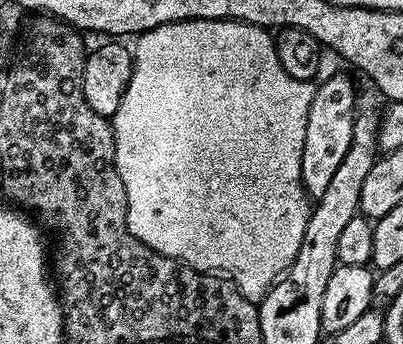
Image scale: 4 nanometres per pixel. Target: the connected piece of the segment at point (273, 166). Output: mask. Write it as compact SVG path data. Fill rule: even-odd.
M185 20L156 26L141 33L132 44L134 65L130 81L124 90L124 98L112 117L114 165L118 168L126 191L128 231L154 252L170 256L173 260L181 260L183 264L196 268L199 272L221 274L229 278L239 292L255 302L261 301L267 290L296 258L312 207L311 197L306 195L306 187L302 184L300 162L304 158L304 146L308 143L306 127L310 124L310 103L315 103L316 88L311 81L297 80L288 75L280 66L274 41L275 37L267 29L257 28L242 20Z

